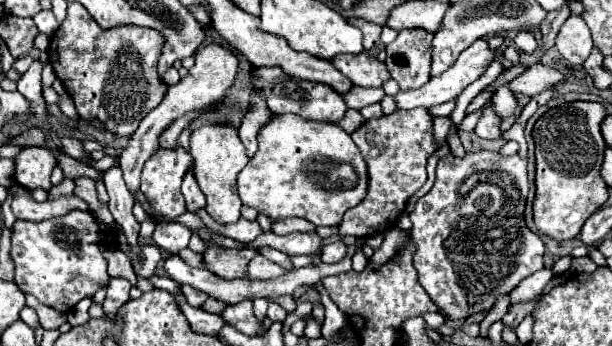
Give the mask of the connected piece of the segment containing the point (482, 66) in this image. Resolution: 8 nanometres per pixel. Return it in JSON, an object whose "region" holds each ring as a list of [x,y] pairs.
{"region":[[[477,40],[477,42],[473,42],[467,50],[463,50],[463,52],[459,54],[457,62],[455,62],[445,74],[441,74],[441,76],[437,76],[437,78],[431,78],[425,86],[421,86],[421,88],[417,88],[417,90],[409,90],[409,92],[403,92],[403,90],[401,90],[401,92],[395,96],[397,108],[405,108],[405,110],[417,108],[417,106],[429,108],[429,106],[437,106],[437,104],[455,100],[471,82],[475,82],[475,80],[487,70],[487,66],[493,62],[493,58],[495,58],[495,52],[489,50],[487,40]]]}

